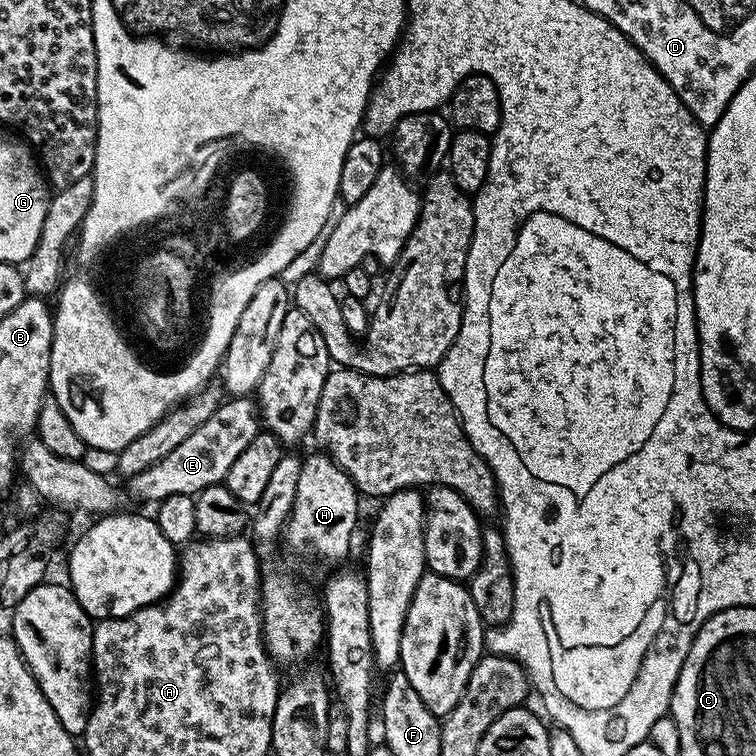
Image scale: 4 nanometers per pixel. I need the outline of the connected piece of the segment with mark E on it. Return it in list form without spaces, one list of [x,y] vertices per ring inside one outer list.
[[[233,396],[225,399],[218,410],[186,442],[180,443],[171,454],[166,454],[162,462],[154,462],[150,470],[142,470],[142,474],[127,477],[126,492],[136,500],[165,500],[170,494],[190,494],[206,490],[206,486],[214,486],[227,481],[230,466],[234,466],[238,454],[254,442],[254,438],[262,431],[260,409],[252,396]]]

